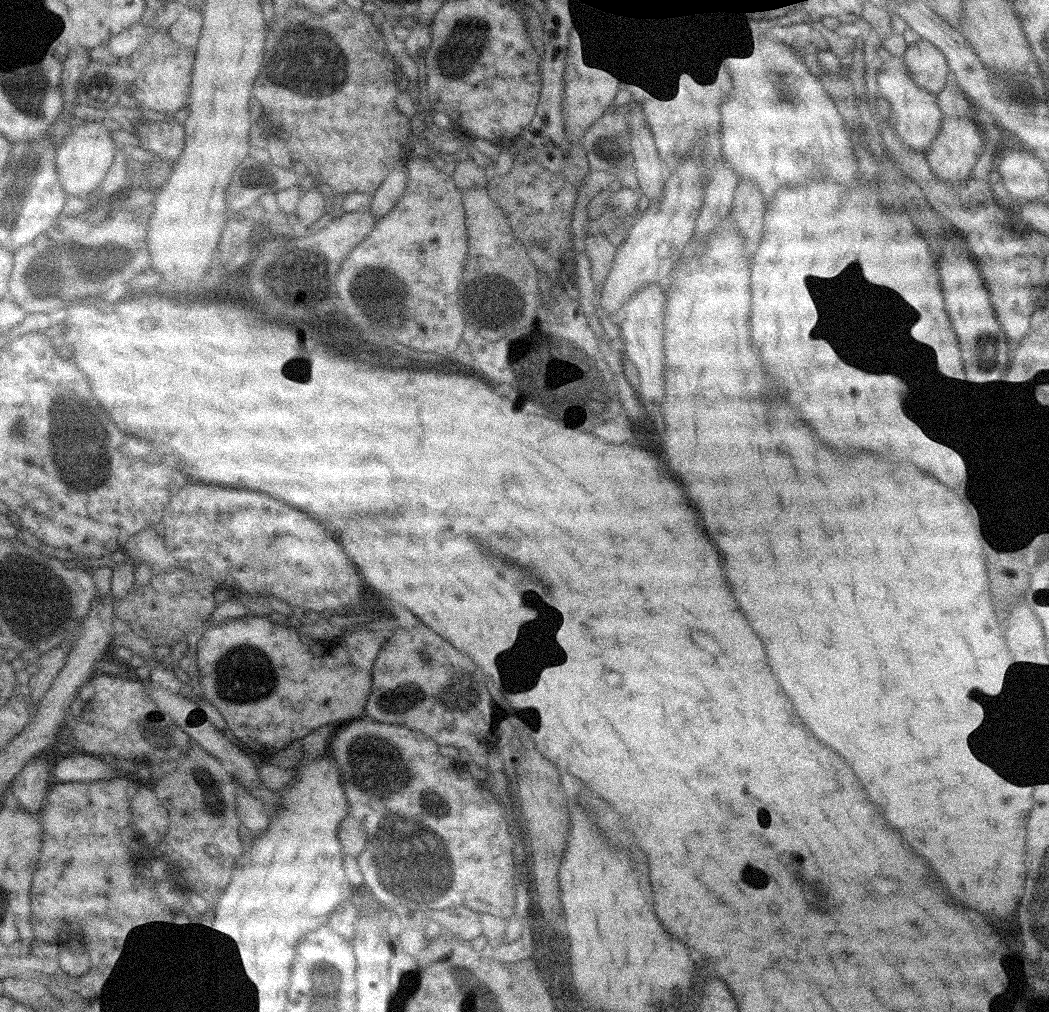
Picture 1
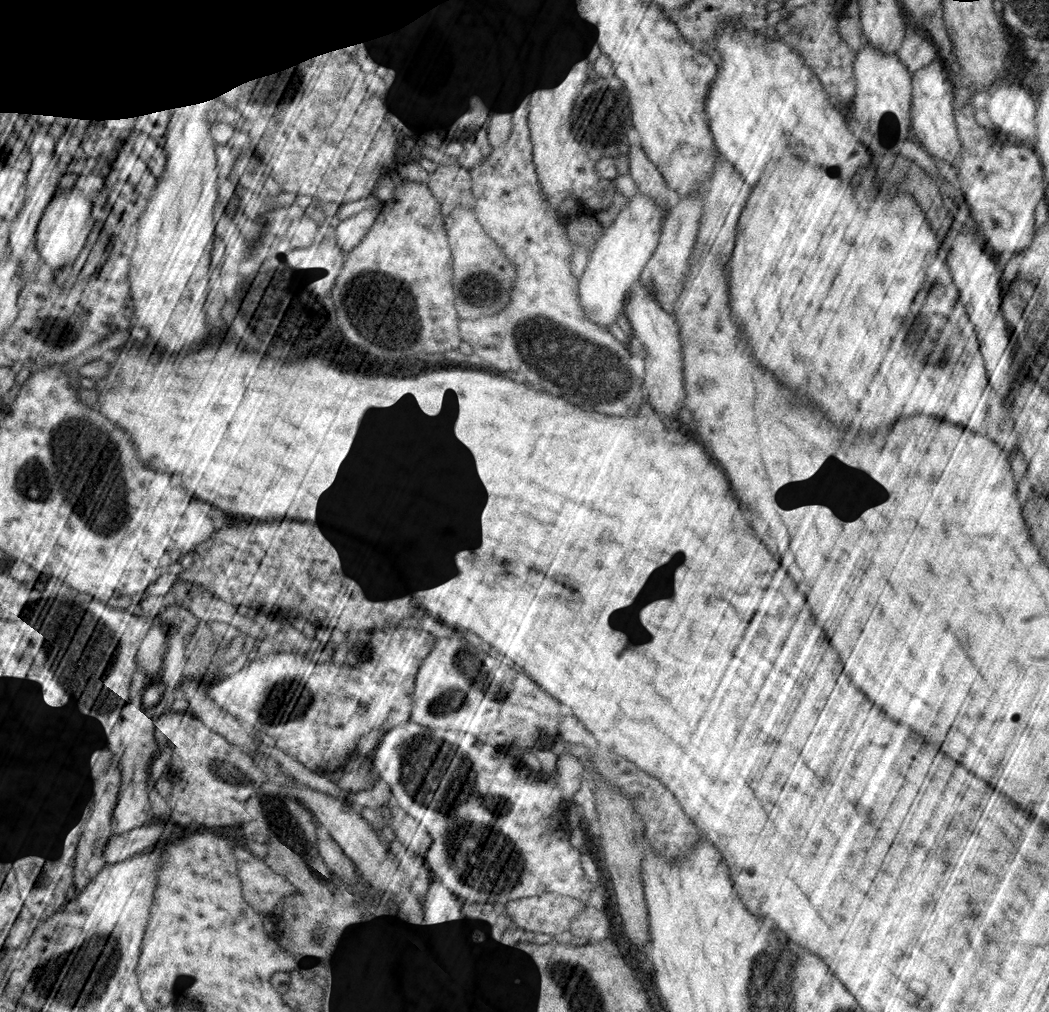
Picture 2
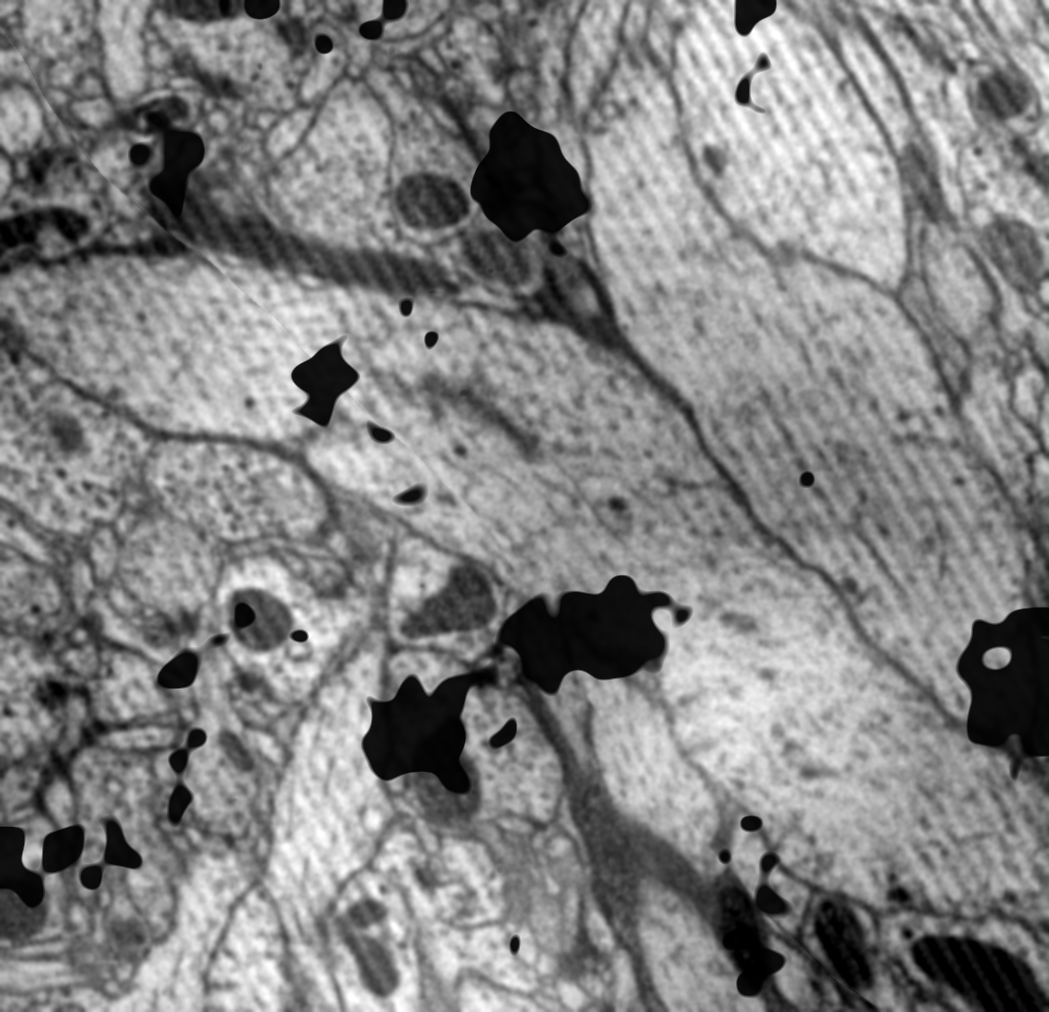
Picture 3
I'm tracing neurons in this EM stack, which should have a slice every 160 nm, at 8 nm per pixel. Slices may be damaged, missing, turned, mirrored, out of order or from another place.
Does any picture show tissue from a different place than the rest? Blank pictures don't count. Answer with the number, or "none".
none

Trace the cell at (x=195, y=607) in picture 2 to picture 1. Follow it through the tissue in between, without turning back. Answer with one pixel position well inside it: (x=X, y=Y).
(x=146, y=547)

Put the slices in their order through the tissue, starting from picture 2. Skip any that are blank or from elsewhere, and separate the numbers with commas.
2, 1, 3

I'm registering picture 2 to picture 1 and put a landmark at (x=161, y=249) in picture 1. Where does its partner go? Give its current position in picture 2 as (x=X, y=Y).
(x=154, y=285)

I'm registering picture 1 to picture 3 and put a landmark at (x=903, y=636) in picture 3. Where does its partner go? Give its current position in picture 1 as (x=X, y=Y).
(x=898, y=810)

